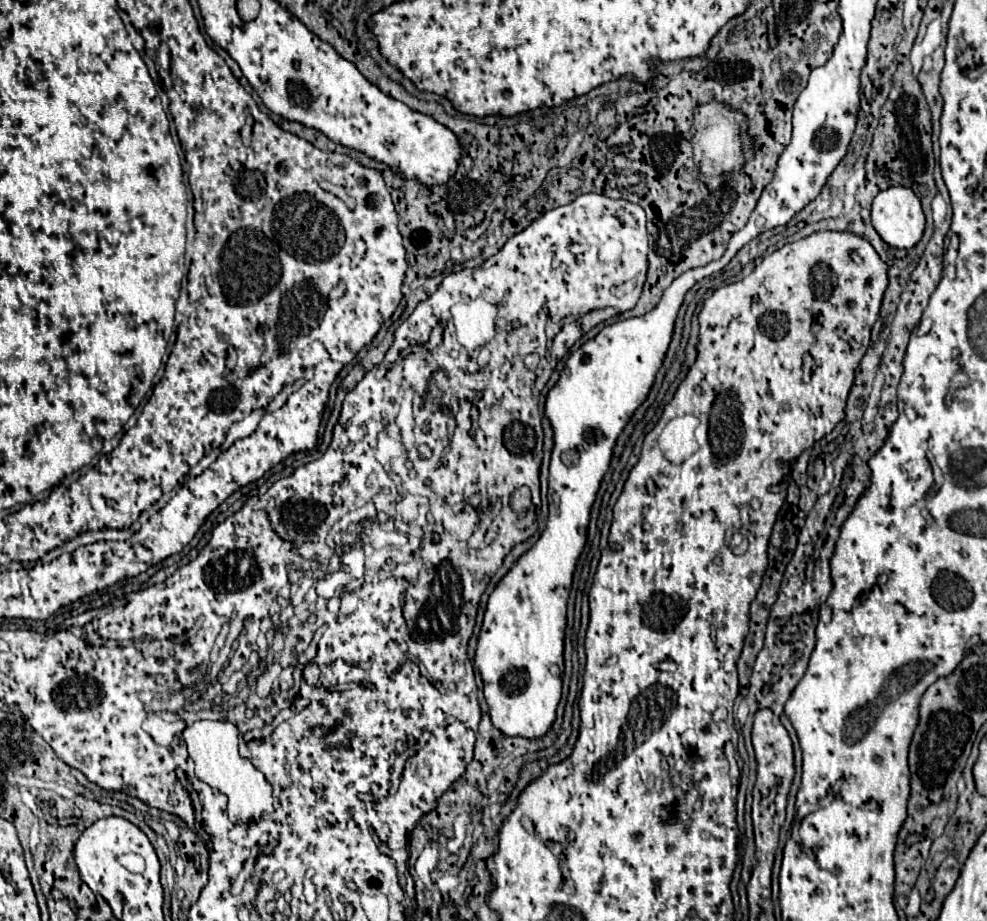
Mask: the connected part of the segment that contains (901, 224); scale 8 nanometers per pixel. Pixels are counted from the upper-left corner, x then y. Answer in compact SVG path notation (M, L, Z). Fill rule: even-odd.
M903 186L881 190L871 208L871 222L877 234L893 248L913 248L925 228L919 198Z

